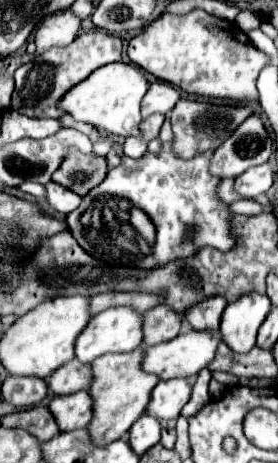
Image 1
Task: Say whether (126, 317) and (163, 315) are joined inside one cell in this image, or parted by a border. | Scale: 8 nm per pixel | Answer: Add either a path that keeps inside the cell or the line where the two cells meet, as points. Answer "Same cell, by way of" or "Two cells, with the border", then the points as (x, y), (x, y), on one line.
Two cells, with the border (143, 345), (144, 312)

